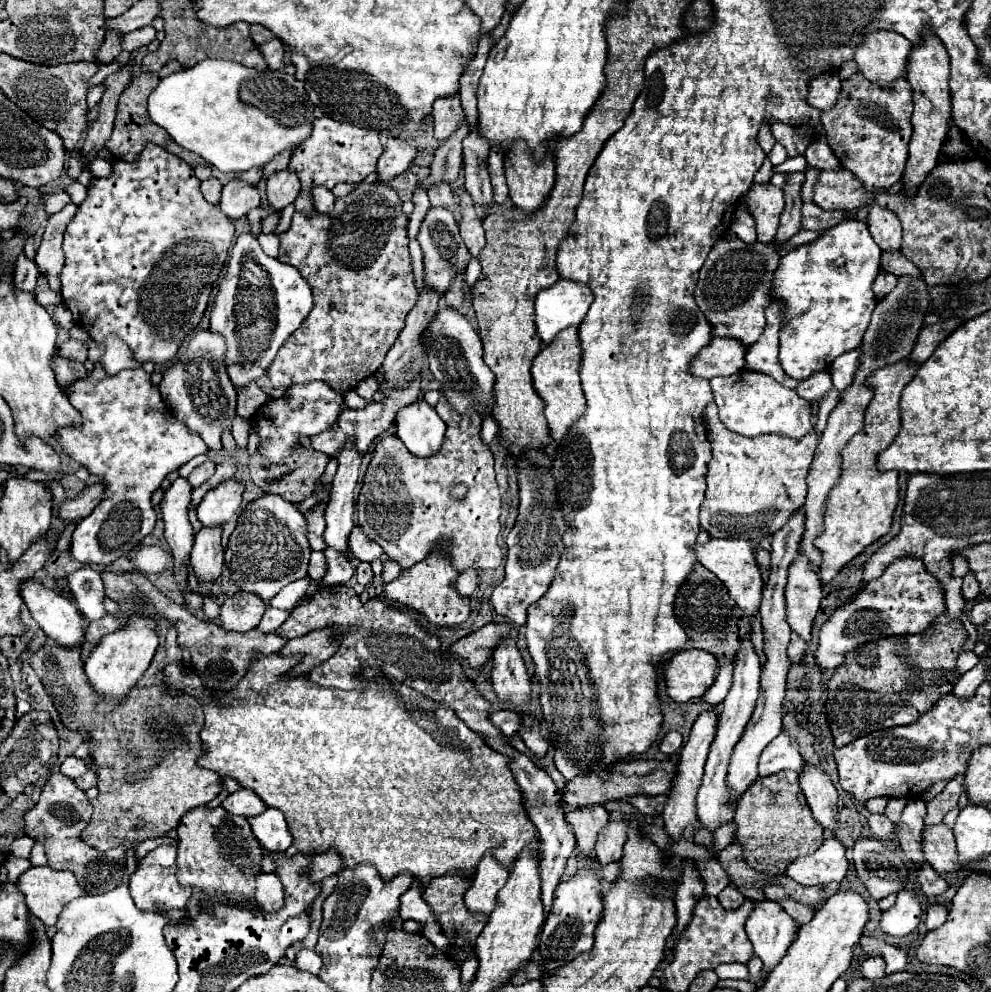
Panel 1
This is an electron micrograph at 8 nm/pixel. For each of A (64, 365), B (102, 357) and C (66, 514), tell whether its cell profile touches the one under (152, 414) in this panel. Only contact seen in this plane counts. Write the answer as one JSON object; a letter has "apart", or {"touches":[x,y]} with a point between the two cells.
{"A":{"touches":[76,381]},"B":{"touches":[115,373]},"C":{"touches":[91,511]}}

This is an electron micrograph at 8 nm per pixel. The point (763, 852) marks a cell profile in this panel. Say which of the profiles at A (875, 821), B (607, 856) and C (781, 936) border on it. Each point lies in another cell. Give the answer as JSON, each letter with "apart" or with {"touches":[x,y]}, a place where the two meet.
{"A":"apart","B":"apart","C":"apart"}

